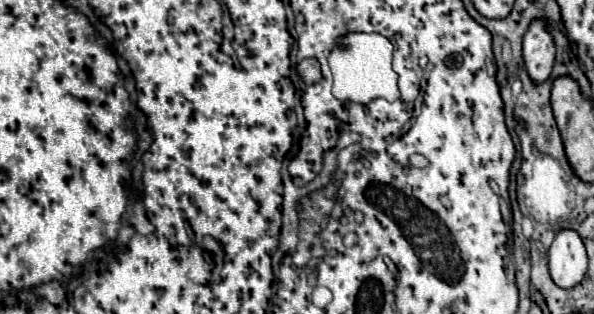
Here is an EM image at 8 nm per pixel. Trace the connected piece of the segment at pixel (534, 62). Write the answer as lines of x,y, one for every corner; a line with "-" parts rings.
534,22
524,34
524,68
534,84
548,80
554,66
554,42
544,22

